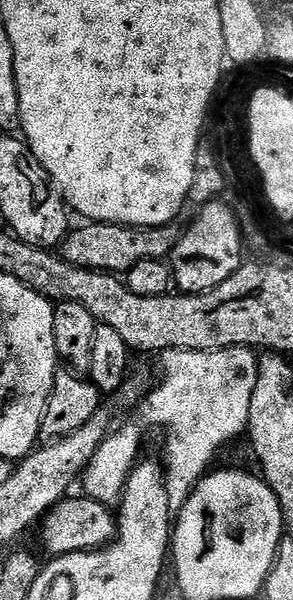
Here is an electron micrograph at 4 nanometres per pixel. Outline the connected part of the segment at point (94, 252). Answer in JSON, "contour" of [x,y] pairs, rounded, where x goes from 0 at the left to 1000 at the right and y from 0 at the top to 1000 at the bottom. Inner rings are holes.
{"contour":[[[372,370],[273,373],[212,405],[212,427],[239,440],[297,450],[345,450],[352,457],[433,458],[468,440],[498,433],[529,437],[570,432],[611,402],[618,385],[597,375],[406,377]]]}

